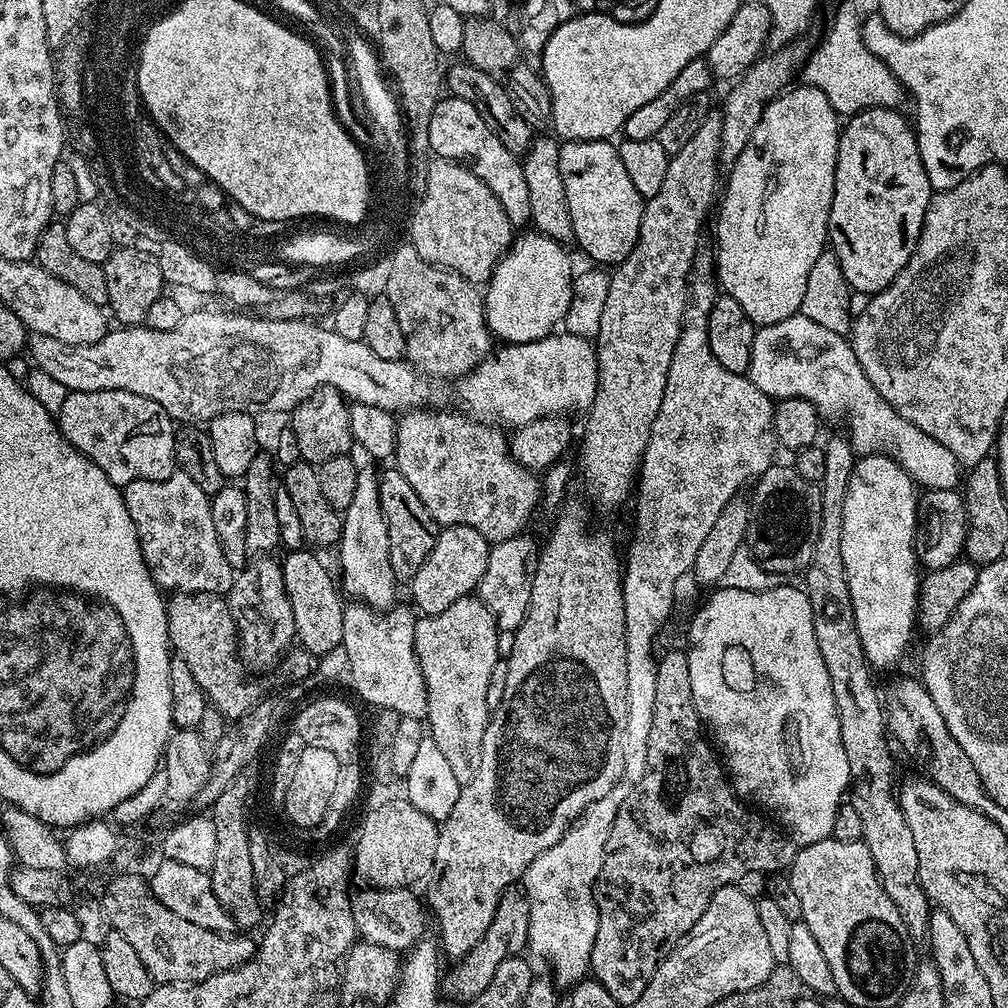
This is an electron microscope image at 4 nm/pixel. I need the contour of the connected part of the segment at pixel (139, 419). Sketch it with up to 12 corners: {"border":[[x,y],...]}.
{"border":[[69,392],[62,435],[118,486],[177,471],[150,398]]}

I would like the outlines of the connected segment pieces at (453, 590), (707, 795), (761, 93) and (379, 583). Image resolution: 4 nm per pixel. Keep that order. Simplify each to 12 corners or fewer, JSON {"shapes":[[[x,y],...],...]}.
{"shapes":[[[449,524],[410,582],[411,603],[437,616],[473,595],[490,541]],[[684,650],[614,818],[590,972],[622,1006],[797,845],[736,795]],[[800,42],[761,55],[731,85],[720,116],[730,166],[764,107],[805,63]],[[360,468],[342,513],[345,593],[393,607],[390,534],[377,469]]]}

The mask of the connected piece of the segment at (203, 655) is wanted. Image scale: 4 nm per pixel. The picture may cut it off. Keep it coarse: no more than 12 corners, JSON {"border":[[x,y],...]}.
{"border":[[167,601],[171,651],[225,721],[262,692],[240,663],[228,601]]}

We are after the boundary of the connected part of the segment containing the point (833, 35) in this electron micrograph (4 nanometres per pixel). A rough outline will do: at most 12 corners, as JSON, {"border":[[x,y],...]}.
{"border":[[861,13],[807,57],[803,83],[841,117],[896,108],[906,93],[866,46]]}

